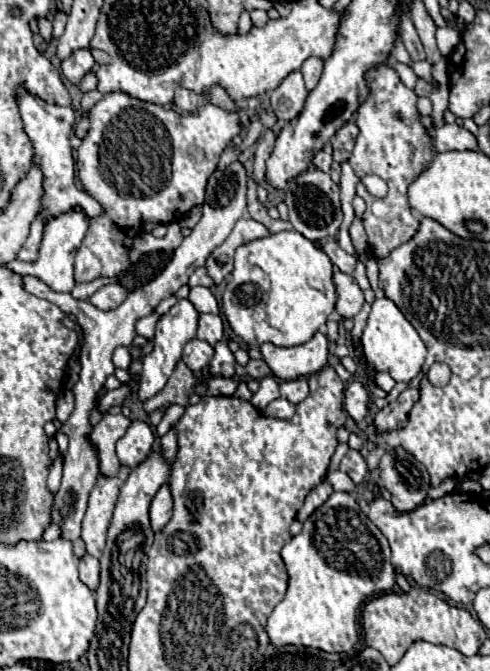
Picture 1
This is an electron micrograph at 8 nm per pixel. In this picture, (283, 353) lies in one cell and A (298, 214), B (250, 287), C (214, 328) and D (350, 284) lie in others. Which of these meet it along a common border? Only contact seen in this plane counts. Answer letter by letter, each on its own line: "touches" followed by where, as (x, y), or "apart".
A: apart
B: touches (290, 346)
C: apart
D: apart

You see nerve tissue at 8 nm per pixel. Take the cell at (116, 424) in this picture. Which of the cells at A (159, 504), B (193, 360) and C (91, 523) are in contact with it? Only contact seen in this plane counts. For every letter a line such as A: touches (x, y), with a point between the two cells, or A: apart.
A: apart
B: apart
C: touches (110, 475)

